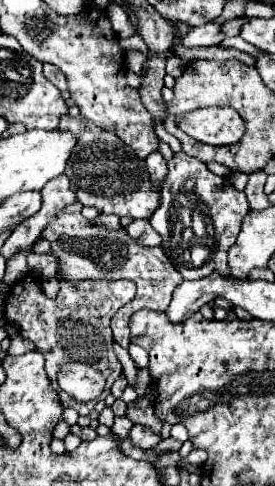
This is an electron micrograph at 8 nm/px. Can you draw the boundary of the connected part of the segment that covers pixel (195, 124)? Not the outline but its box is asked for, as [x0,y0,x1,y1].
[174,106,246,146]

